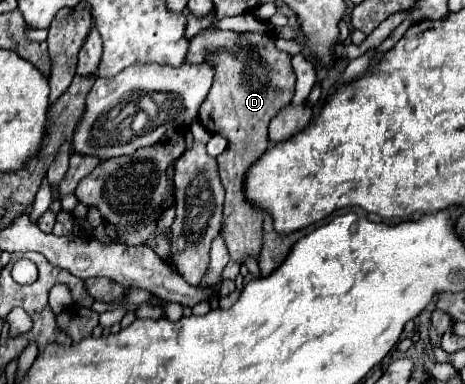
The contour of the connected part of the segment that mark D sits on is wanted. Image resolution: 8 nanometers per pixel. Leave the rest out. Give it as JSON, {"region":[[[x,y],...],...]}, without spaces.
{"region":[[[244,33],[240,49],[236,53],[218,51],[206,61],[214,63],[216,75],[208,97],[200,107],[200,123],[212,135],[222,135],[228,141],[224,153],[218,155],[220,181],[226,189],[224,203],[224,241],[230,251],[230,259],[242,263],[246,255],[256,257],[262,241],[262,211],[246,199],[246,171],[268,149],[268,123],[280,113],[294,95],[296,75],[290,65],[290,55],[274,47],[274,35]]]}

